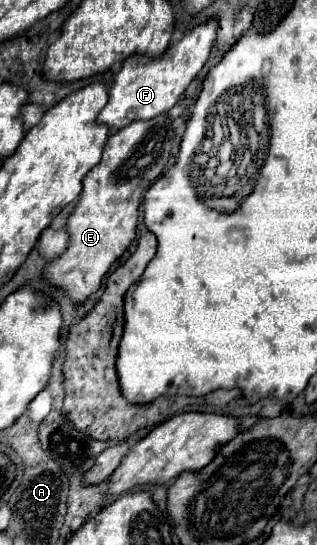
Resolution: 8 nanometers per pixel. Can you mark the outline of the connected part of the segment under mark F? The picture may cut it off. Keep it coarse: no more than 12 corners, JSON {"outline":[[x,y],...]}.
{"outline":[[216,20],[160,58],[124,60],[98,116],[116,132],[168,112],[206,64]]}

